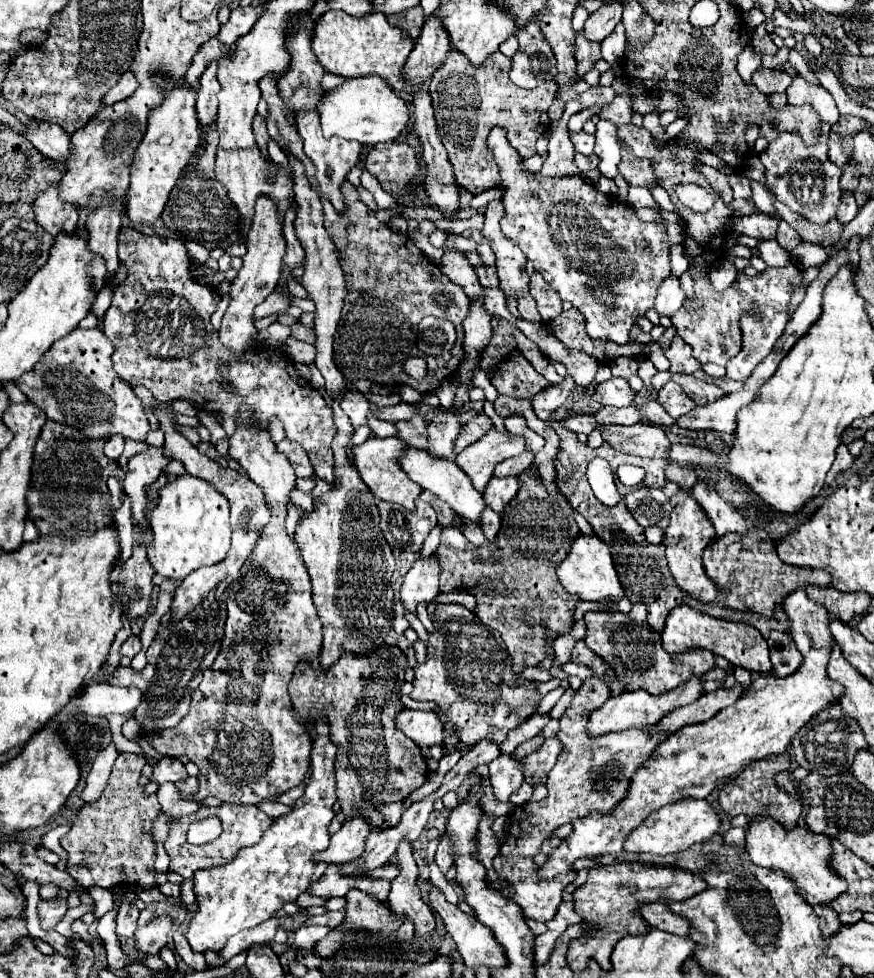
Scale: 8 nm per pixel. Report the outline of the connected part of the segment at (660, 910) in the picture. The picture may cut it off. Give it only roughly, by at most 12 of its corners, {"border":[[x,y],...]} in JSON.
{"border":[[664,903],[640,907],[648,925],[688,935],[690,923]]}

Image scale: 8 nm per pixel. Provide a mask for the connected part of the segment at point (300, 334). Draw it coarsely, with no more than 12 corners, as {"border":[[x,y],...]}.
{"border":[[300,321],[292,325],[290,335],[314,343],[314,329],[302,325]]}

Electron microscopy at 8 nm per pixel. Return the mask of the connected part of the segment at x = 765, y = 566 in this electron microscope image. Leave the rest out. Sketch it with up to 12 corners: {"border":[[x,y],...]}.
{"border":[[760,527],[716,537],[704,569],[726,605],[772,617],[828,571],[788,567]]}

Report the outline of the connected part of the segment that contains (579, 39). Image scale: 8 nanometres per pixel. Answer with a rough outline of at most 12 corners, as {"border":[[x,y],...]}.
{"border":[[584,29],[576,33],[574,55],[578,79],[600,59],[600,43],[588,43]]}

